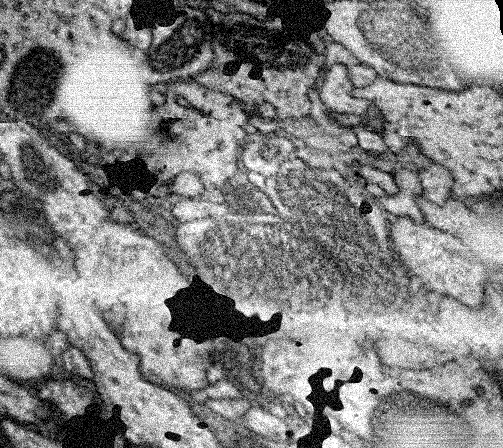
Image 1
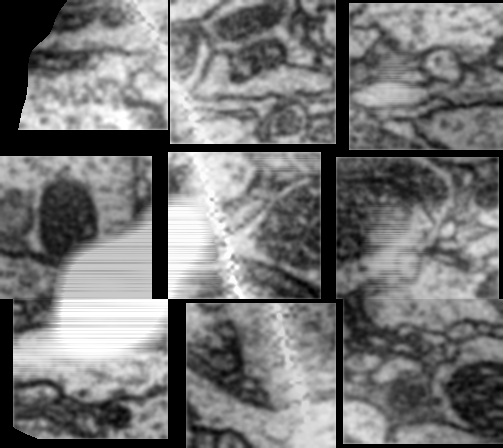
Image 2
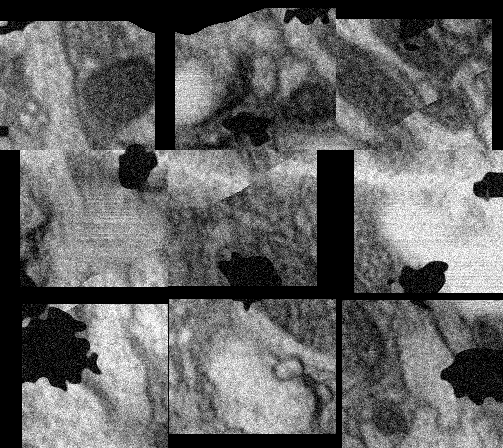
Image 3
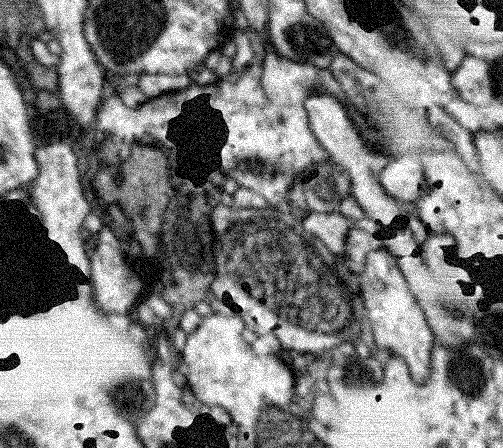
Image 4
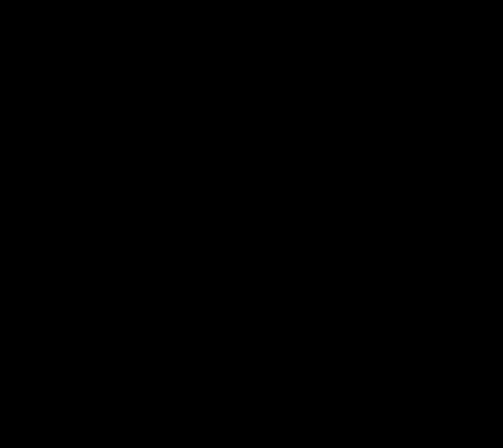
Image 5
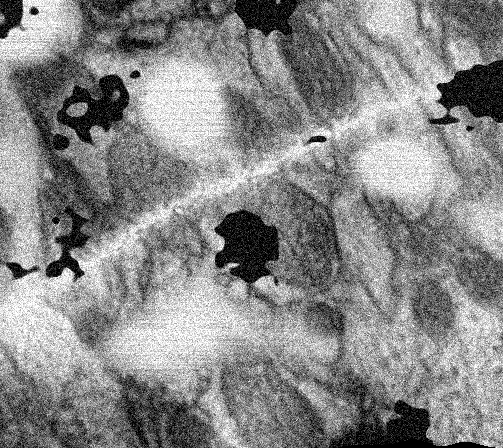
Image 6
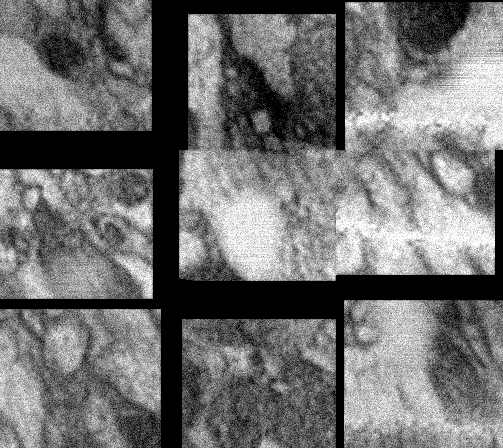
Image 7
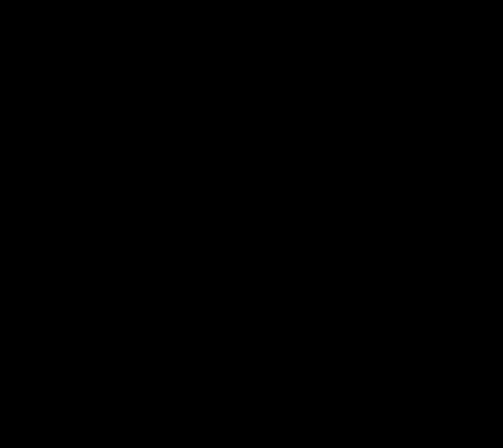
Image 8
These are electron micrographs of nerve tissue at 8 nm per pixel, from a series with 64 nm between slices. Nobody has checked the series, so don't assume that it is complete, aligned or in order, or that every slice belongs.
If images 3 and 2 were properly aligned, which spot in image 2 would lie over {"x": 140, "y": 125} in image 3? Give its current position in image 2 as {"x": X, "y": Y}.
{"x": 106, "y": 221}

